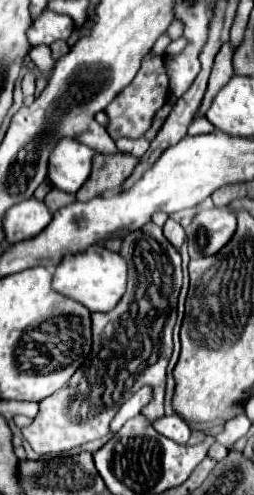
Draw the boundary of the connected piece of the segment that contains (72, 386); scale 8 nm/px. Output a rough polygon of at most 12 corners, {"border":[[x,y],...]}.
{"border":[[153,222],[123,238],[127,292],[21,428],[39,456],[111,434],[143,384],[165,416],[181,256]]}

